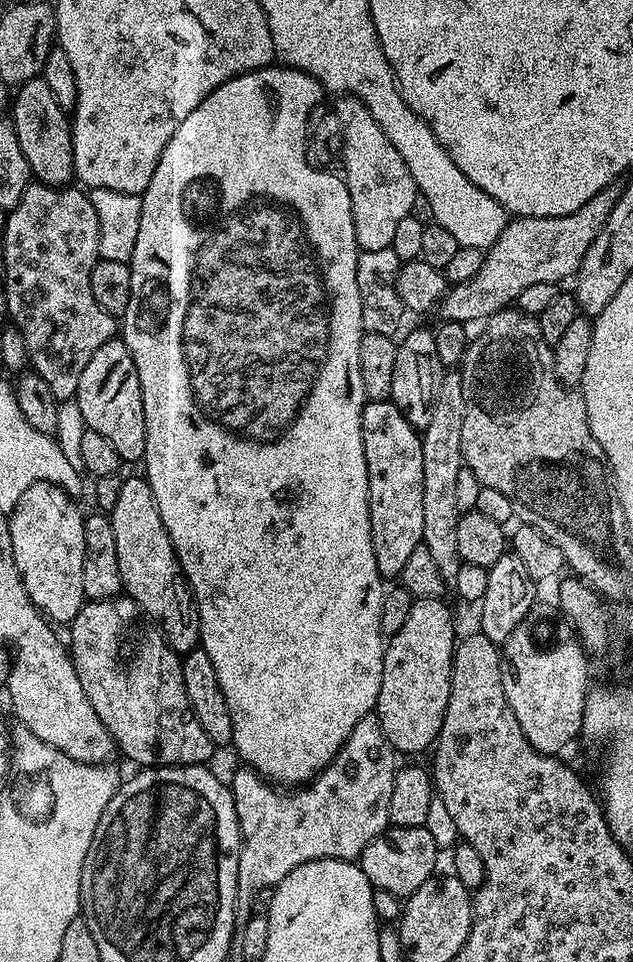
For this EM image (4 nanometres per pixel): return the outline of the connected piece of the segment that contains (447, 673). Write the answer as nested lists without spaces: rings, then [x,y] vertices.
[[[439,596],[413,599],[406,623],[391,633],[386,640],[382,662],[382,686],[378,690],[374,714],[382,726],[382,734],[386,734],[390,746],[400,754],[424,751],[427,753],[435,745],[442,730],[452,689],[452,656],[456,653],[458,643],[458,635],[456,636],[452,626],[452,612],[444,602]]]

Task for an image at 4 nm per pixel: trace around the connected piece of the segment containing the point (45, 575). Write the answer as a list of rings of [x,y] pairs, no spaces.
[[[36,482],[32,483],[28,489],[25,490],[24,494],[20,496],[17,506],[9,515],[8,524],[10,526],[11,538],[13,541],[15,565],[18,568],[19,574],[22,576],[22,584],[26,588],[27,596],[32,602],[34,602],[36,608],[39,609],[42,616],[46,617],[51,623],[57,625],[70,624],[80,612],[81,608],[83,608],[86,600],[84,591],[82,590],[82,559],[83,555],[85,554],[84,516],[82,512],[79,512],[75,504],[76,502],[73,497],[65,493],[65,491],[58,486],[51,484],[51,482]]]

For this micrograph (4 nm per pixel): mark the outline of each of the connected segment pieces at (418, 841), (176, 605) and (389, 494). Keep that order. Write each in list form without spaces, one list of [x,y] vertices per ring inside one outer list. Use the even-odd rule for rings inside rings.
[[[389,827],[366,850],[362,850],[359,866],[372,883],[373,888],[390,890],[390,894],[407,898],[422,886],[422,882],[432,879],[436,868],[436,840],[428,833],[427,827],[397,828]]]
[[[143,475],[122,479],[118,502],[111,510],[110,519],[114,526],[114,542],[118,542],[118,570],[128,599],[133,600],[141,613],[160,629],[164,641],[177,654],[197,647],[200,619],[196,600],[180,568],[170,534],[166,534],[166,526],[162,526],[162,514],[158,514],[154,490]]]
[[[391,399],[368,400],[362,410],[362,446],[366,450],[366,478],[368,479],[368,505],[370,506],[370,538],[374,546],[374,562],[378,562],[378,570],[381,577],[399,577],[402,566],[406,566],[406,561],[410,559],[411,552],[422,544],[422,436],[417,428],[410,426],[398,410],[398,406],[393,404]]]

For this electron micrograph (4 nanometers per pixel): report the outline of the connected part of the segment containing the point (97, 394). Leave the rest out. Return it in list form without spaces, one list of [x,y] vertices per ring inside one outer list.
[[[123,339],[108,340],[86,362],[82,378],[78,378],[78,390],[74,397],[78,410],[82,410],[85,428],[94,430],[118,450],[121,461],[143,461],[146,450],[146,426],[144,425],[144,407],[142,390],[138,382],[138,370],[134,370],[134,358],[126,350]]]

